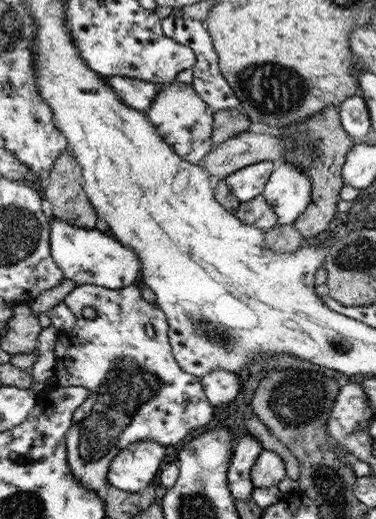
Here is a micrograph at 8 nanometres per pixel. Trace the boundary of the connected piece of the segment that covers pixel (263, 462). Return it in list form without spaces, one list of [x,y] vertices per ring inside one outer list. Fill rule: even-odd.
[[[264,450],[258,455],[250,473],[254,487],[278,486],[286,477],[283,460],[271,450]]]

